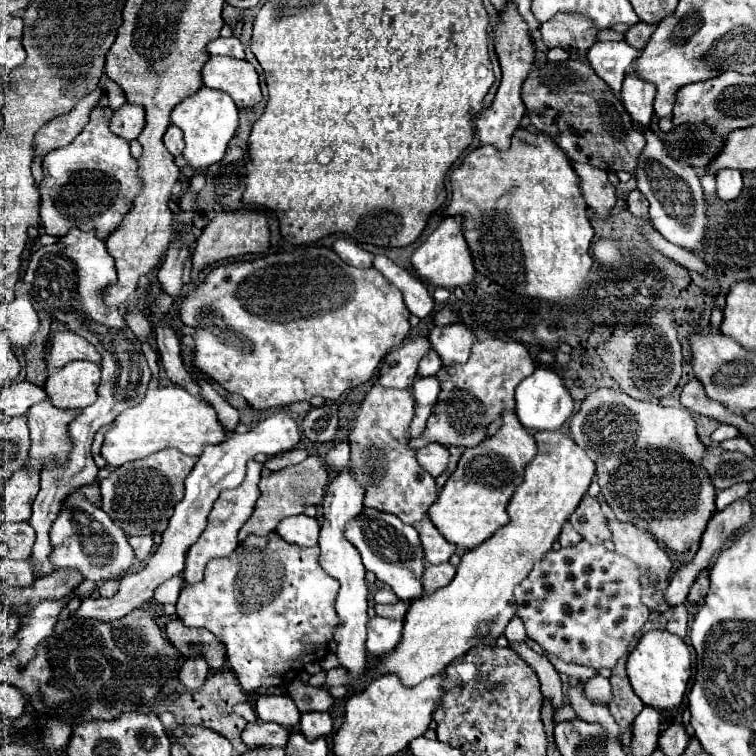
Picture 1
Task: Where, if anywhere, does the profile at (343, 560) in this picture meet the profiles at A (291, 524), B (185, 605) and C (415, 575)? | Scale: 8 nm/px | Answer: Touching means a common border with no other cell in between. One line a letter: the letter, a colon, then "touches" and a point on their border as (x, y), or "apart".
A: touches (319, 533)
B: touches (336, 594)
C: touches (353, 543)

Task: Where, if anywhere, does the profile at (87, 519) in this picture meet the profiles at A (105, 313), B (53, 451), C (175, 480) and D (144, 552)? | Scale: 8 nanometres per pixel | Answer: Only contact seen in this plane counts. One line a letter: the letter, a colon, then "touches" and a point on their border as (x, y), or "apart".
A: touches (50, 530)
B: apart
C: touches (113, 521)
D: touches (132, 549)

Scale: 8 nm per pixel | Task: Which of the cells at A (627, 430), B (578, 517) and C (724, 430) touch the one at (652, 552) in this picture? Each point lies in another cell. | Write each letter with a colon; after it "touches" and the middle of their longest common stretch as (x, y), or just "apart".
A: touches (642, 529)
B: touches (609, 528)
C: apart

